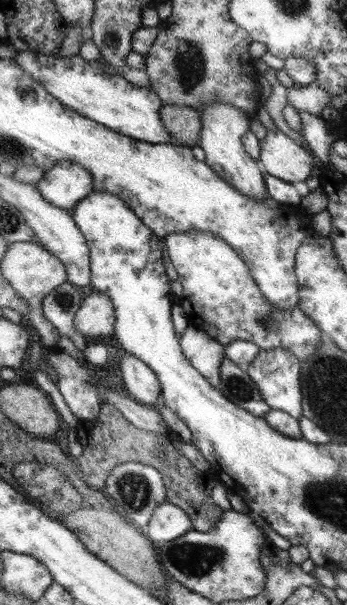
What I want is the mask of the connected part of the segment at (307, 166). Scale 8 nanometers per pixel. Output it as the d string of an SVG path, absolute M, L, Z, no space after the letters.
M263 106L253 118L262 122L267 131L258 160L262 170L289 183L306 182L317 171L312 155L278 130Z

